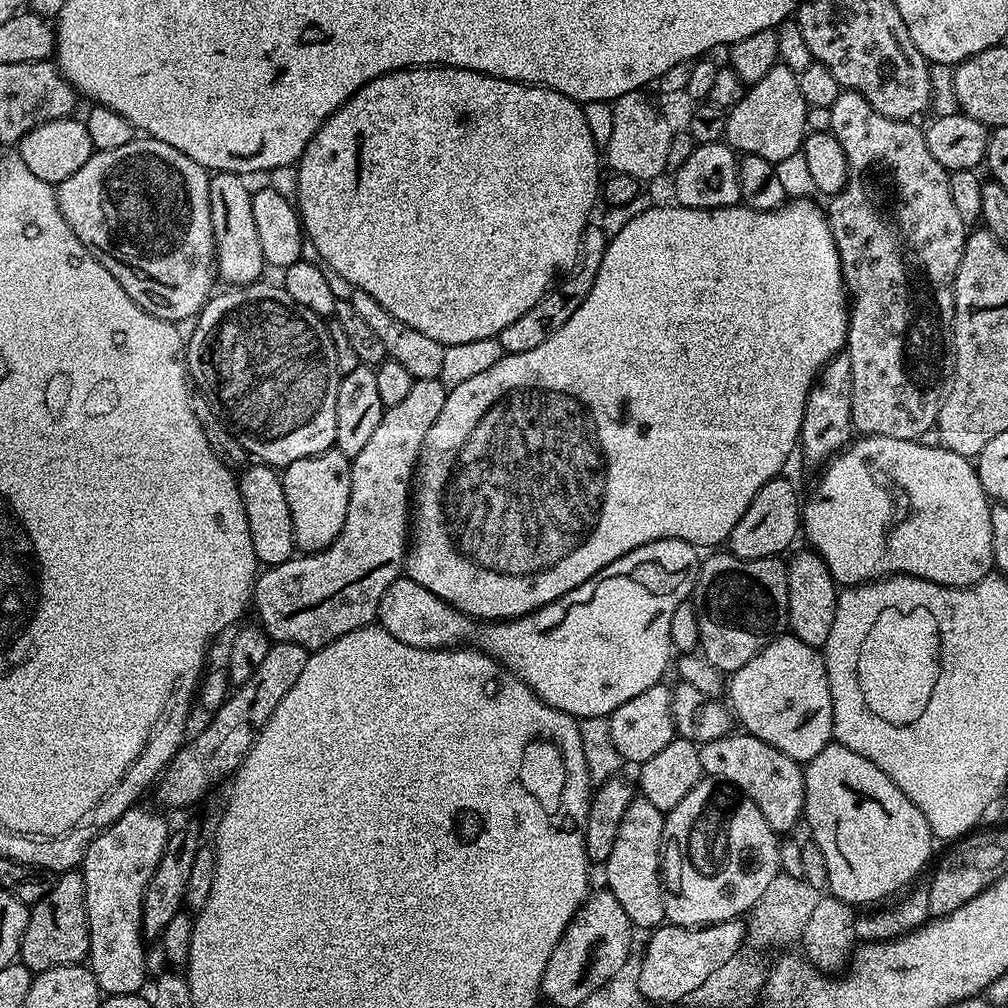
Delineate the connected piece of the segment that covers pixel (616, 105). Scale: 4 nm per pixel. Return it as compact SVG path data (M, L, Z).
M642 90L630 91L613 101L613 133L604 149L604 160L611 171L629 174L641 182L652 180L667 171L666 159L674 131L673 125L670 126L667 118L646 95Z

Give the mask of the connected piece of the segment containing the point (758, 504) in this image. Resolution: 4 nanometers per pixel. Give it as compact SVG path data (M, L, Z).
M777 478L766 482L766 486L762 486L762 490L754 494L754 502L750 502L746 514L738 518L738 526L734 526L726 541L727 551L733 556L743 560L780 556L793 547L791 544L795 542L796 535L801 535L802 496L796 493L796 488L790 481L784 479Z

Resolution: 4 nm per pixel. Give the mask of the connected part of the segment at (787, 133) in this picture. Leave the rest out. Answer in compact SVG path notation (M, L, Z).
M775 64L745 91L742 102L728 112L724 140L729 148L743 155L757 155L774 165L803 149L809 107L802 98L796 77L797 73L784 64Z

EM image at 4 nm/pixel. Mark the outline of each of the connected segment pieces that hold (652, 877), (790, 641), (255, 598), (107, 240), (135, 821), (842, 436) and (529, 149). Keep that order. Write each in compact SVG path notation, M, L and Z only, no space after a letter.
M637 795L630 806L626 806L626 814L622 814L622 822L618 825L618 838L614 838L614 850L610 850L610 858L602 864L604 876L608 879L607 891L618 898L622 910L626 910L626 918L630 918L636 930L655 930L666 920L662 883L664 818L665 813L660 812L658 806Z
M785 634L770 641L764 649L740 671L731 673L726 684L726 700L747 735L758 738L794 758L797 762L807 762L822 754L827 744L833 743L832 734L832 699L828 675L824 665L824 653L814 646L806 646L797 636Z
M413 380L410 391L406 394L406 399L398 402L398 406L390 406L385 408L382 414L382 422L378 422L377 428L374 429L374 435L366 442L366 447L358 450L358 454L351 457L352 473L350 474L350 506L346 506L346 522L342 526L342 530L338 534L338 538L334 538L334 542L323 552L314 552L311 554L296 554L291 560L282 562L275 566L268 566L257 575L252 593L251 603L254 605L254 612L260 615L258 621L259 627L268 635L269 641L281 644L282 642L294 642L301 644L309 650L322 650L330 642L334 642L338 638L342 638L346 634L350 634L359 628L369 627L377 619L380 603L382 602L382 594L386 594L386 586L390 586L396 580L401 579L402 573L406 568L406 557L410 547L410 497L414 492L414 477L416 474L416 463L420 460L420 451L426 442L426 434L430 434L430 426L434 426L434 421L438 419L442 406L446 406L446 398L449 391L444 388L443 382L438 380Z
M137 138L119 150L93 151L86 166L59 184L56 197L62 218L66 218L66 226L70 226L78 242L118 278L118 286L122 286L142 310L163 320L191 321L214 292L216 248L211 226L209 177L209 169L194 162L194 158L182 150L174 150L174 146L166 146L161 140Z
M133 806L103 828L88 843L82 861L90 934L86 964L92 969L101 993L108 996L131 996L143 989L140 987L144 984L146 941L142 930L142 898L150 878L154 878L154 870L158 870L158 862L162 862L170 835L163 811L140 807Z
M841 350L838 355L824 363L806 398L806 410L798 441L799 455L804 455L806 463L817 464L817 466L827 464L836 453L844 451L846 445L853 439L853 398L854 374L850 370L850 358L847 351Z
M413 66L403 68L397 72L387 72L363 84L319 128L314 134L314 138L310 138L306 150L301 154L298 163L295 165L296 173L298 174L298 194L294 203L300 213L300 223L303 227L307 243L313 244L318 249L318 254L322 254L327 271L342 274L342 278L346 278L346 282L350 282L358 290L366 290L366 294L370 294L370 298L375 298L381 306L386 306L386 310L390 310L390 314L394 314L394 318L406 322L406 326L414 326L414 330L419 330L420 333L426 334L429 338L434 338L434 342L447 346L449 344L499 337L500 332L506 330L506 326L510 326L510 322L514 322L514 318L522 318L522 314L526 314L526 310L530 310L530 306L534 306L534 302L538 302L538 298L542 298L545 292L553 287L554 281L557 278L571 272L577 258L580 256L580 235L585 226L590 222L591 216L588 215L591 214L596 200L598 204L598 193L602 188L602 171L600 172L600 166L602 168L602 156L597 149L594 138L590 138L590 126L586 126L584 109L577 101L570 99L566 94L555 92L553 88L546 88L535 84L521 84L515 80L503 80L497 76L487 76L481 72L471 72L465 68Z

